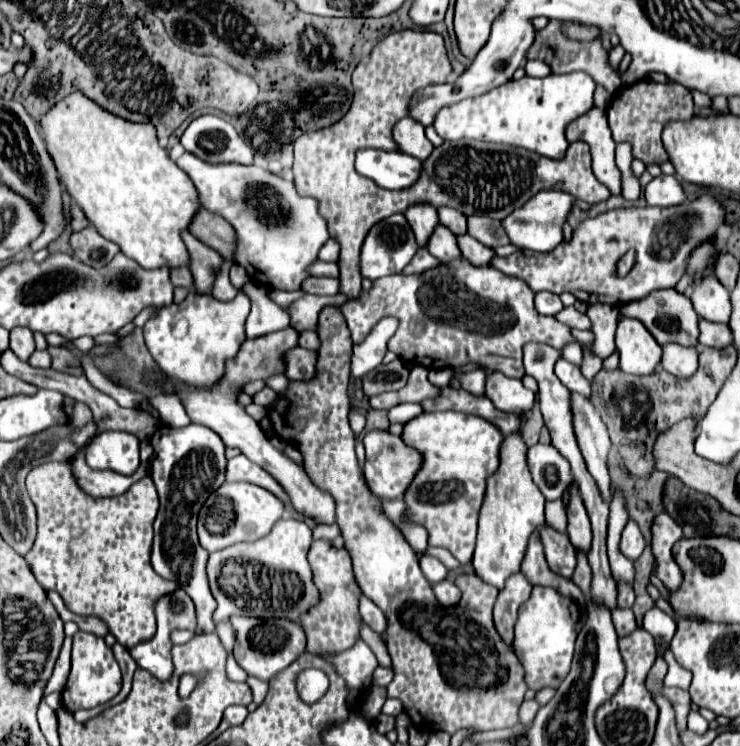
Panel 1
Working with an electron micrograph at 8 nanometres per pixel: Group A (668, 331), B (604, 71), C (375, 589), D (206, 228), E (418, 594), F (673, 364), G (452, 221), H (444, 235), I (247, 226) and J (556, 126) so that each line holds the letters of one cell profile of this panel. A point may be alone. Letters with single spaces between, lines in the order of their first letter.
A
B
C E
D
F
G
H
I
J

